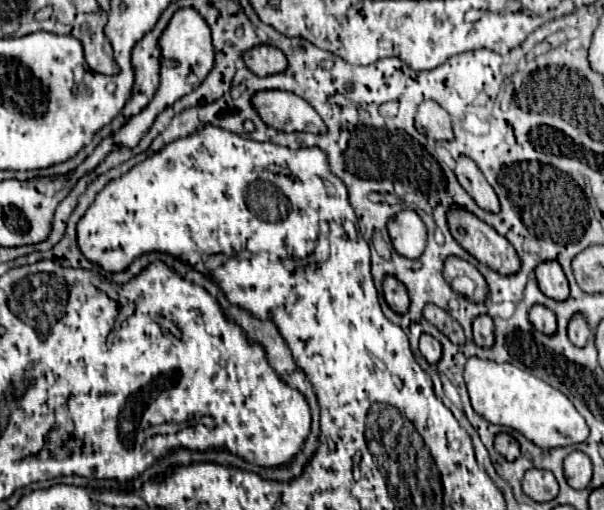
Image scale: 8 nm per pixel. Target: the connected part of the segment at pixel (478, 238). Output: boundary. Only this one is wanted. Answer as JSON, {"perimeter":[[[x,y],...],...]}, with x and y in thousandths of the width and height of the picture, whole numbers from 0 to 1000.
{"perimeter":[[[748,406],[742,418],[742,441],[752,469],[795,516],[808,520],[828,539],[848,539],[861,531],[858,500],[841,469],[825,461],[788,422],[762,406]]]}

